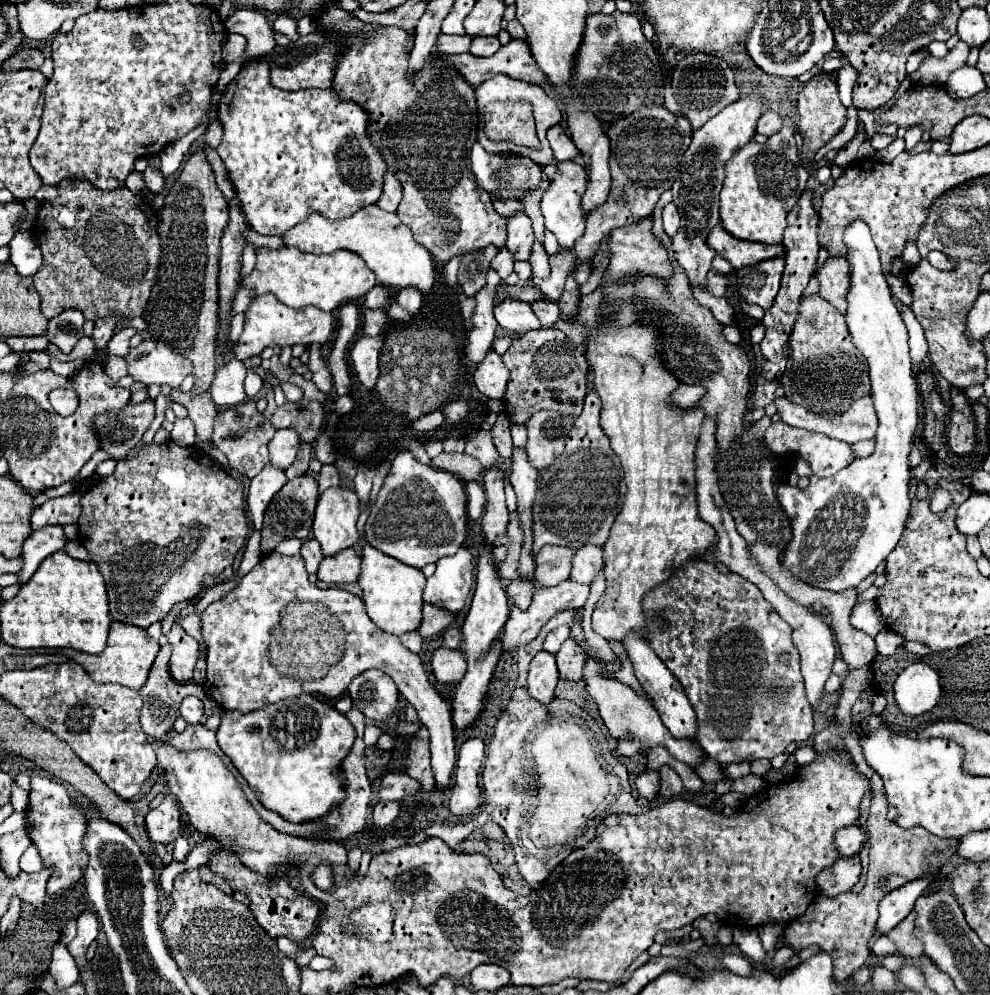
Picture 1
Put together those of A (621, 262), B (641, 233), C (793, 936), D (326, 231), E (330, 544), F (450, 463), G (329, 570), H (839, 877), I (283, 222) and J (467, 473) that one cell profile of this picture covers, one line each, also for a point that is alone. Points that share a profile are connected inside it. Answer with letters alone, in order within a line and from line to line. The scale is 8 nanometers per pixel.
A B
C
D
E
F J
G
H
I

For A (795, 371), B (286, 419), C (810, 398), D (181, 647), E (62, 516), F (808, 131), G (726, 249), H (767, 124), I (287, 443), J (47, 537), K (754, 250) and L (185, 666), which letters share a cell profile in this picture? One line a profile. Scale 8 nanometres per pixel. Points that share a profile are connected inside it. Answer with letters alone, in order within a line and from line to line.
A C
B
D L
E
F
G K
H
I
J

